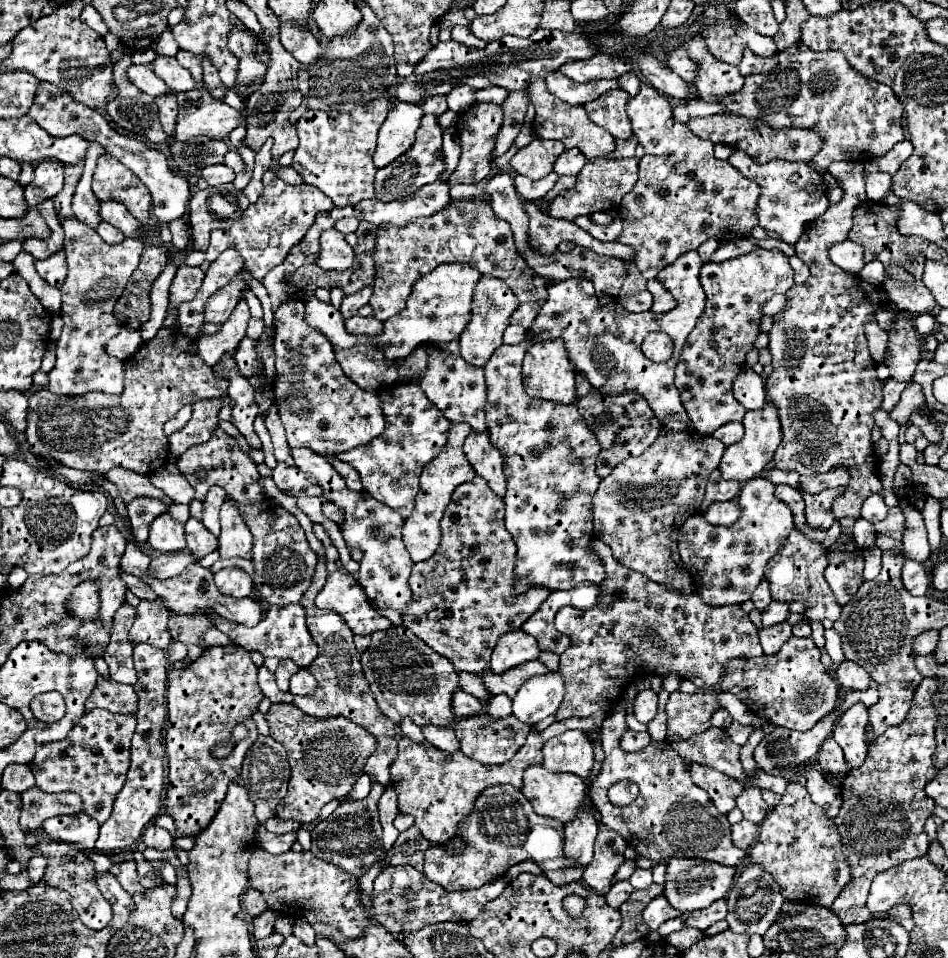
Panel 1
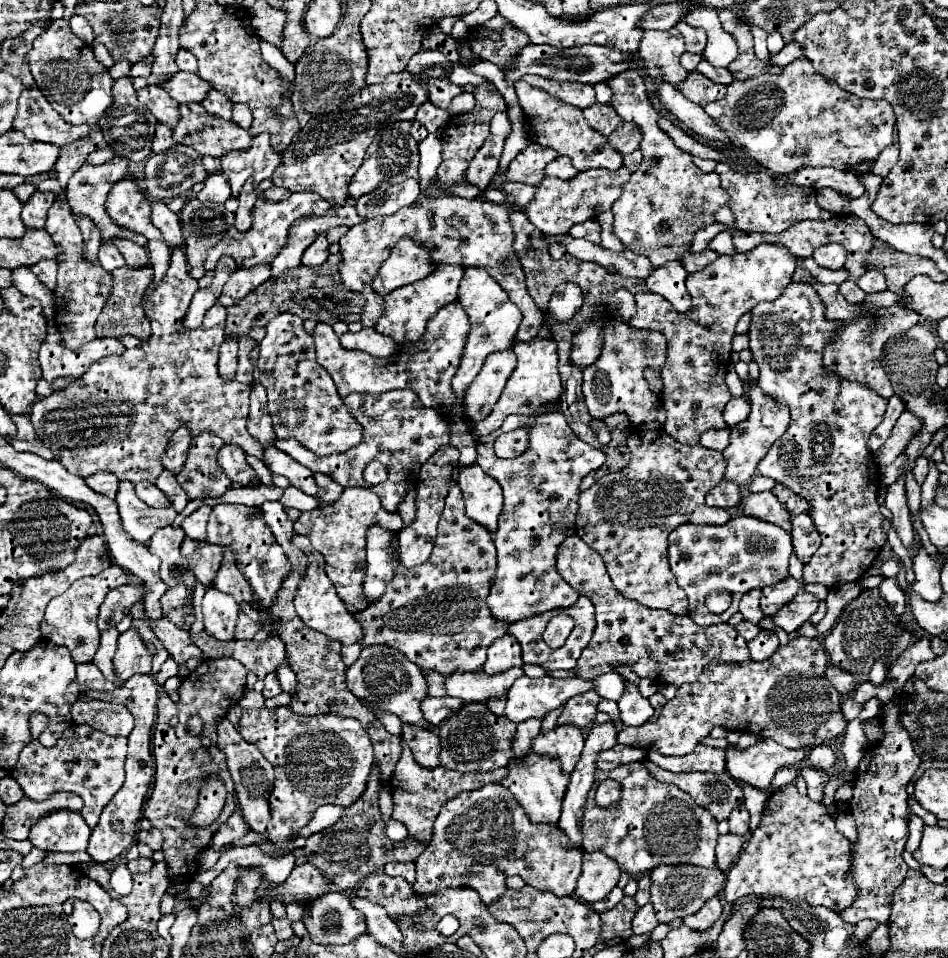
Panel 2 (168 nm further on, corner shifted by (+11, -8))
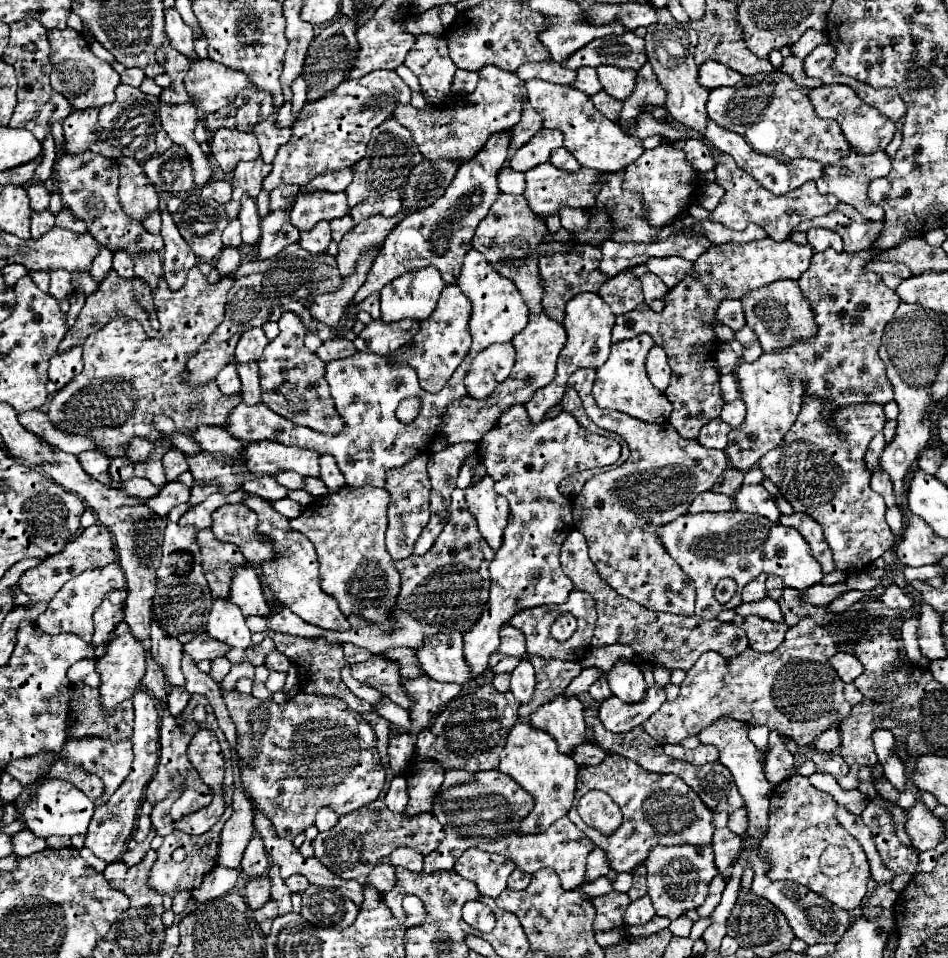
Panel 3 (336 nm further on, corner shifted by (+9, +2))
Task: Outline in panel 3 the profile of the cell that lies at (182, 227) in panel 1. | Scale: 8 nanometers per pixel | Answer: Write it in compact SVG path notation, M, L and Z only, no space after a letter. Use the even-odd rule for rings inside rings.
M192 268L188 272L186 284L180 290L172 290L168 286L166 278L160 276L158 286L152 290L154 306L156 306L156 312L160 318L160 330L158 330L156 338L148 338L144 334L144 330L140 330L140 324L134 320L128 320L128 318L116 318L110 324L106 324L102 330L98 330L96 334L88 336L82 346L84 348L84 370L76 378L72 378L62 390L58 390L54 394L54 398L48 402L46 414L48 414L50 422L66 434L80 434L80 436L92 438L96 444L96 450L106 454L108 458L128 458L126 452L128 452L128 444L132 438L144 438L144 440L152 442L154 450L150 452L150 456L144 462L134 462L132 466L136 470L136 476L148 478L156 486L164 486L166 476L164 476L160 460L162 460L162 454L172 446L172 438L156 430L154 418L160 414L166 414L176 422L176 430L180 434L192 436L200 424L226 428L232 410L242 402L240 394L232 394L232 396L222 394L220 388L216 386L216 380L196 386L186 378L188 376L186 362L190 358L194 358L194 354L198 354L198 348L218 328L218 324L222 324L226 294L228 294L232 282L234 282L234 278L226 276L218 284L208 284L204 274L198 268Z

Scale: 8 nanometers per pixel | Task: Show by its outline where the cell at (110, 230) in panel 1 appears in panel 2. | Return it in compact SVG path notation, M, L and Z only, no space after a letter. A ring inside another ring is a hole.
M102 244L100 252L98 252L98 258L100 258L100 266L108 272L112 272L114 268L126 266L126 260L122 258L122 254L118 252L118 248L114 244Z

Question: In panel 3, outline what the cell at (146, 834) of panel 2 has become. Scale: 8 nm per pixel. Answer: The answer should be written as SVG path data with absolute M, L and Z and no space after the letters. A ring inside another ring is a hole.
M184 786L175 790L165 800L159 802L154 808L150 816L151 824L156 830L158 836L165 837L174 830L174 823L170 819L170 808L174 801L176 801L180 794L184 791Z

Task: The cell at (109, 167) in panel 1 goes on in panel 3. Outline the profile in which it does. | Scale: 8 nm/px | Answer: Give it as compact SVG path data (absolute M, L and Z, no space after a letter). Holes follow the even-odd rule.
M86 150L84 154L64 154L56 162L58 182L60 182L60 196L62 204L70 208L78 218L82 218L88 226L88 232L108 250L126 250L130 256L142 250L162 250L164 242L160 236L152 236L140 222L128 220L118 206L118 164L112 158L104 158Z

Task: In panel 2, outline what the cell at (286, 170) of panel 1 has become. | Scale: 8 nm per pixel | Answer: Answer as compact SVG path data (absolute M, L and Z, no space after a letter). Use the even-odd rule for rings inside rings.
M272 186L272 188L268 188L262 196L264 196L266 200L272 200L272 202L282 202L282 200L290 198L290 194L292 194L292 192L288 192L288 190L284 190L284 188Z

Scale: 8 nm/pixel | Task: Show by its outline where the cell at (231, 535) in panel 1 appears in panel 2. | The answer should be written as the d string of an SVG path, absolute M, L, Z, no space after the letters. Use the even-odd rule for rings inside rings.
M224 548L224 560L222 560L222 566L218 570L214 586L220 592L226 592L226 594L234 596L238 606L242 606L244 602L252 604L252 588L250 588L248 580L240 574L240 570L236 566L236 560L234 560L234 554L232 554L230 548Z

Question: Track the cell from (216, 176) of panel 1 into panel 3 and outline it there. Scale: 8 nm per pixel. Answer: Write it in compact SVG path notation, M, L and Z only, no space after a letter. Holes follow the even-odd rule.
M210 180L208 186L202 186L198 190L198 194L202 198L214 198L216 202L222 202L226 204L232 196L232 184L228 180Z

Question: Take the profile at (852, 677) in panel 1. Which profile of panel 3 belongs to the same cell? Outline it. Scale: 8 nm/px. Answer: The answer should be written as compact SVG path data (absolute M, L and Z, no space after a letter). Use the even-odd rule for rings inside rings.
M838 652L830 658L832 668L836 670L836 674L840 676L842 682L854 682L854 678L858 678L862 674L862 664L854 654L846 654L846 652Z

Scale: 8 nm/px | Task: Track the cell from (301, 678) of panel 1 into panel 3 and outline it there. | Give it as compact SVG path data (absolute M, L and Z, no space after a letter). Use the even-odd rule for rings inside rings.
M272 650L268 656L266 656L266 668L268 670L278 670L278 672L288 672L292 666L292 662L278 650Z

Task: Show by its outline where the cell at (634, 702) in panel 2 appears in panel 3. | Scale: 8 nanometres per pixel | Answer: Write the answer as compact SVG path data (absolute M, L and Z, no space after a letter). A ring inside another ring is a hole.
M618 660L608 672L608 684L614 696L628 704L642 702L646 698L646 682L636 664L628 660Z

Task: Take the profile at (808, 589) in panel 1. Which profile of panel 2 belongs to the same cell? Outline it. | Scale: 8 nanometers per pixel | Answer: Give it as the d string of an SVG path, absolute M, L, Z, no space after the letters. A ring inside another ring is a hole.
M788 576L788 580L782 580L774 586L768 586L762 590L762 600L760 600L760 608L762 612L768 614L776 614L782 604L786 604L788 600L792 600L792 596L802 588L800 582L796 582L792 576Z

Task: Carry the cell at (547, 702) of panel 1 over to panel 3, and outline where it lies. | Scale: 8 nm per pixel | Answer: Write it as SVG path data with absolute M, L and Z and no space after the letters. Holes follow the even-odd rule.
M522 658L516 670L512 672L510 690L520 704L528 704L532 700L536 690L536 678L534 678L534 668L526 658Z

